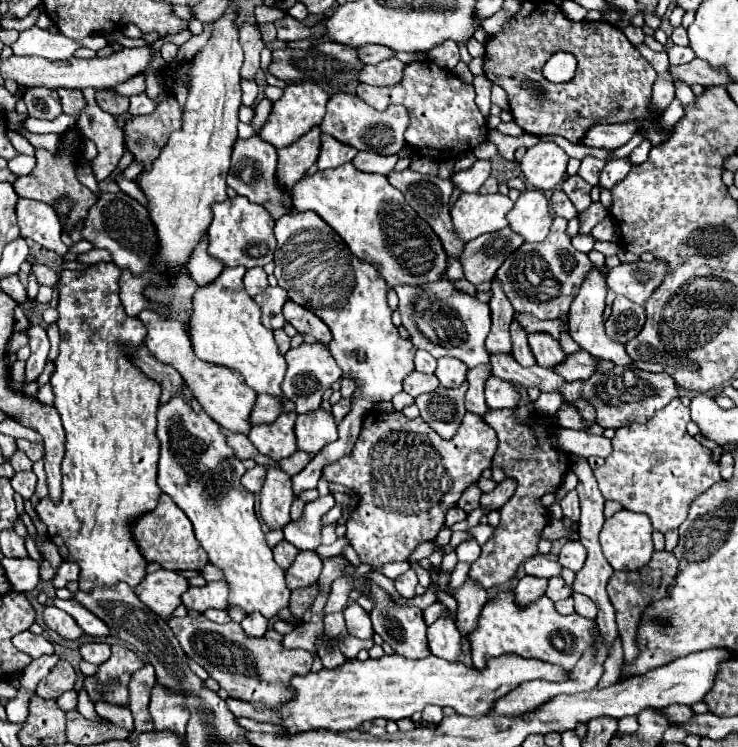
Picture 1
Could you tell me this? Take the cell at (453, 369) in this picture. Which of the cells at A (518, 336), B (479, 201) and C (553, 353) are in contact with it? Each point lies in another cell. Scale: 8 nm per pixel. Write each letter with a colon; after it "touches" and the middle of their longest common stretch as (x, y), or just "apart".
A: apart
B: apart
C: apart

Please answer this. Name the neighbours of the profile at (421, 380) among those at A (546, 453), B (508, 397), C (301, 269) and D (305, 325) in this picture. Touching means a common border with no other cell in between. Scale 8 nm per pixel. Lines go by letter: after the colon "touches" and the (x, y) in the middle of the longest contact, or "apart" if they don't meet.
A: apart
B: apart
C: touches (405, 377)
D: apart

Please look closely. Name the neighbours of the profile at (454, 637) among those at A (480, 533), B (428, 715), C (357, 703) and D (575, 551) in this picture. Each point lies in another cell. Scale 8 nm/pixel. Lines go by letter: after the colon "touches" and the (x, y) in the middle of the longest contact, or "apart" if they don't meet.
A: apart
B: apart
C: touches (443, 658)
D: apart

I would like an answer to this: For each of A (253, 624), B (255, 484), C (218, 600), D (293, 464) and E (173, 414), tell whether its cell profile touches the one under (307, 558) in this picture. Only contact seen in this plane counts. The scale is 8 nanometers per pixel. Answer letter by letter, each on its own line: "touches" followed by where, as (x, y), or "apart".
A: apart
B: apart
C: apart
D: apart
E: touches (285, 583)

